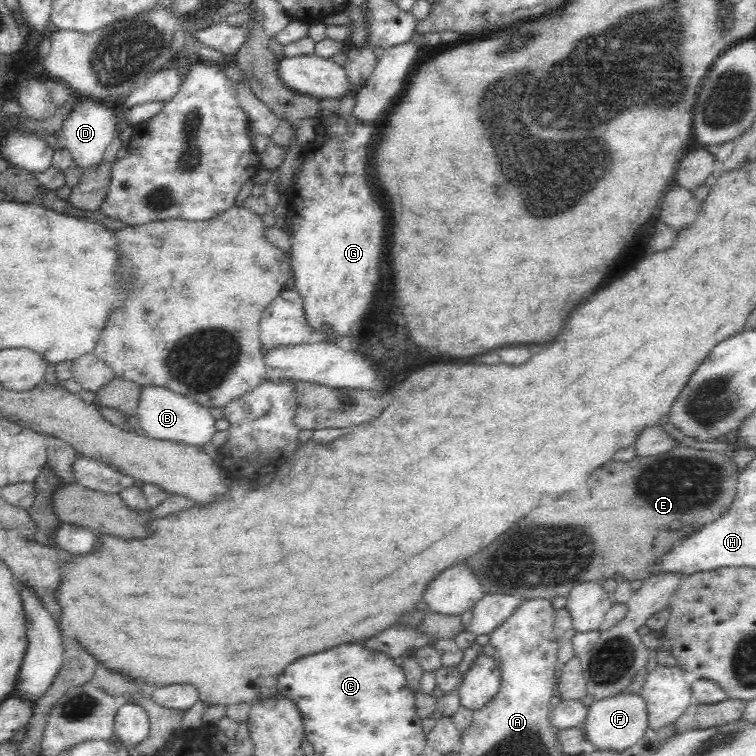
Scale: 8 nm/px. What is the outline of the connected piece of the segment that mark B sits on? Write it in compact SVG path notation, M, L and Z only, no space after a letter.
M161 386L142 388L137 414L139 415L139 425L146 432L145 436L151 439L174 441L204 450L204 446L208 446L212 442L212 436L216 434L215 420L209 408L190 397L176 394Z

